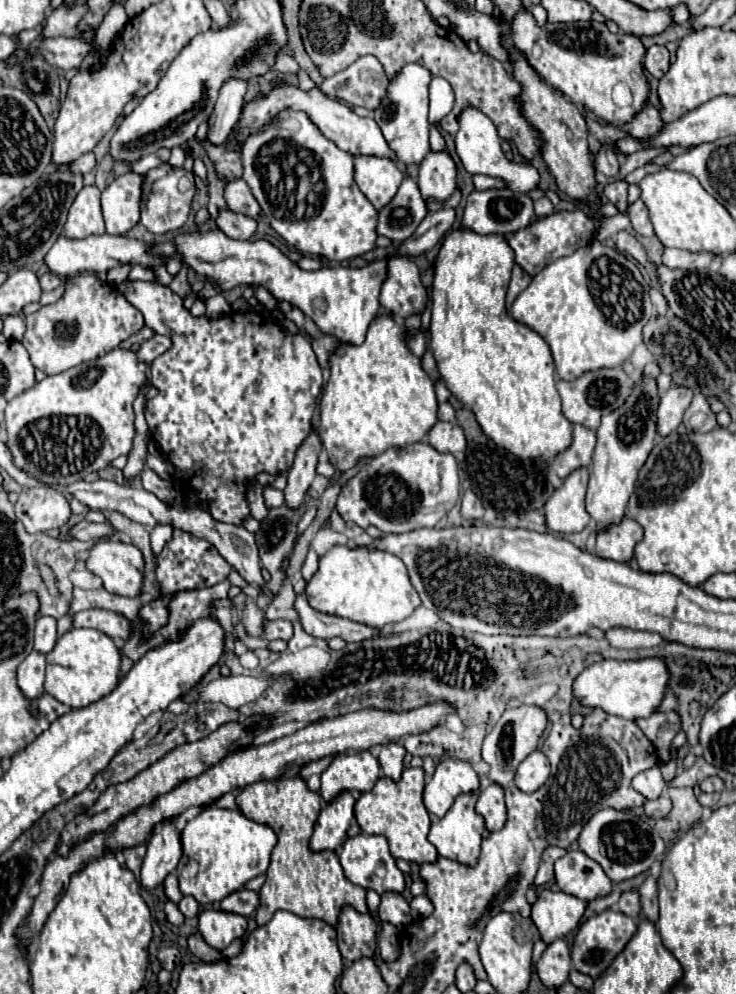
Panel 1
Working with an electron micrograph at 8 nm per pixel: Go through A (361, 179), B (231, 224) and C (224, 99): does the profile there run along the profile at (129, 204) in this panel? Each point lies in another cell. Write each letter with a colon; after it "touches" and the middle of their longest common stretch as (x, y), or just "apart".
A: apart
B: apart
C: apart

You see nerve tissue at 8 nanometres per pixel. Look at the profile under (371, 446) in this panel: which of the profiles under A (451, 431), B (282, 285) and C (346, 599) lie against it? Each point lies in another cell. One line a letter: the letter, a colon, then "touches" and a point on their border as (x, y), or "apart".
A: touches (429, 429)
B: touches (365, 334)
C: apart

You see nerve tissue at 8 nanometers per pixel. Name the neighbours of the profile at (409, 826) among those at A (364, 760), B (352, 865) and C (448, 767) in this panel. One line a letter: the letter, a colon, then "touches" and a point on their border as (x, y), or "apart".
A: touches (372, 787)
B: touches (385, 839)
C: touches (423, 802)

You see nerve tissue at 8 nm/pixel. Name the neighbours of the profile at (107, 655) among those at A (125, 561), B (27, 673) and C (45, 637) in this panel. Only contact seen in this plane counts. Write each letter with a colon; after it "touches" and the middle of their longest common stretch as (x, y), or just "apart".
A: apart
B: touches (44, 673)
C: touches (53, 646)

